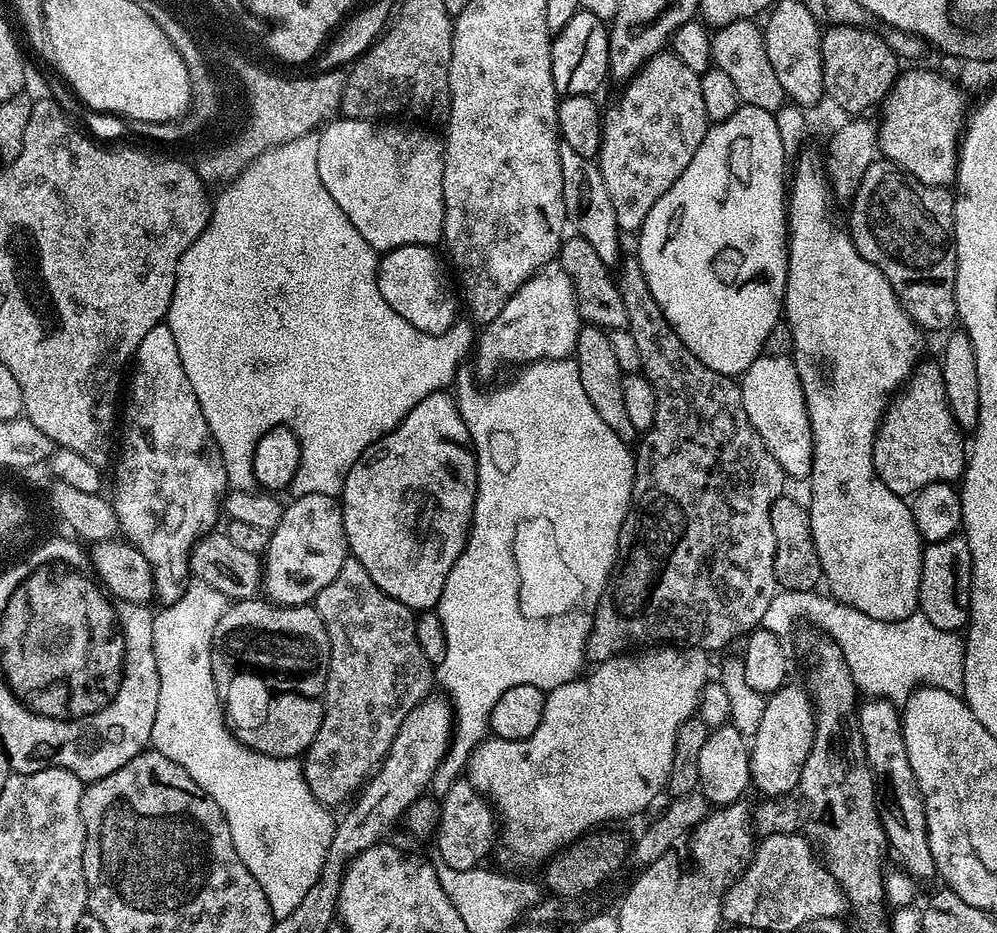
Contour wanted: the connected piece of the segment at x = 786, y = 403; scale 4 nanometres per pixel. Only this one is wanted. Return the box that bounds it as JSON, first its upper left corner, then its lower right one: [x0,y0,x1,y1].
[739,354,812,477]

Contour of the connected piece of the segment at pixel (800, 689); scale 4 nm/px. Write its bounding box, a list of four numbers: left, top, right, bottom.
[750,682,816,798]

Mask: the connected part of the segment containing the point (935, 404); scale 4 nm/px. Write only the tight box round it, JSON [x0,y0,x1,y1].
[874,363,966,498]

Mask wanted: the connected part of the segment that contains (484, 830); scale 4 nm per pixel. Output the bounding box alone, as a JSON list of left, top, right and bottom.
[434,778,498,870]

